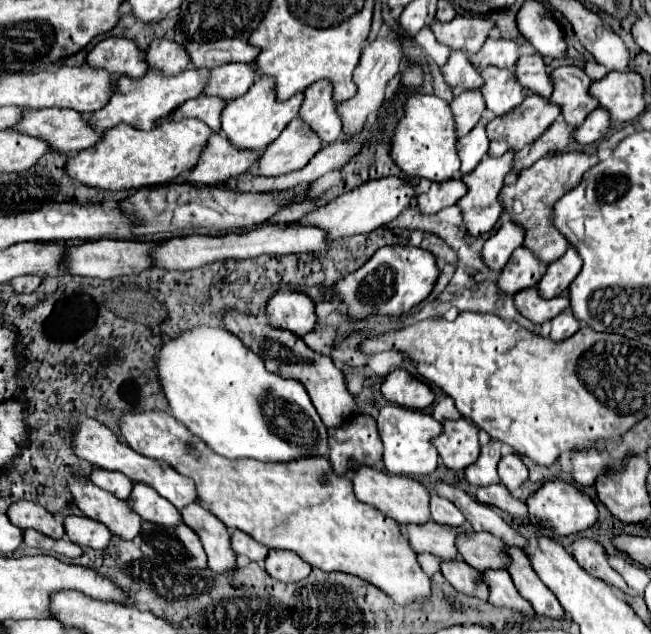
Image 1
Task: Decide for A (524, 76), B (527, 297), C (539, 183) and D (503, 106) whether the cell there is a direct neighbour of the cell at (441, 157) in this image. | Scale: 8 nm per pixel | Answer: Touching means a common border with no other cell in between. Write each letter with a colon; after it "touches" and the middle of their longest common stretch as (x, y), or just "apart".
A: apart
B: apart
C: apart
D: apart

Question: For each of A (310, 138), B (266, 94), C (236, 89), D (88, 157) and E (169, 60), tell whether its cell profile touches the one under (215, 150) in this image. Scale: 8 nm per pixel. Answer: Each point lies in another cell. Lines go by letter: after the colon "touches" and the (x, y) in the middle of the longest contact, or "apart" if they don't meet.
A: touches (257, 162)
B: touches (237, 146)
C: apart
D: touches (201, 154)
E: apart

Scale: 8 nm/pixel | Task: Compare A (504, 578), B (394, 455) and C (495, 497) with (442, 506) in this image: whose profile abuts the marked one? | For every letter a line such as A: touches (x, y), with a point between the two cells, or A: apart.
A: apart
B: apart
C: apart

